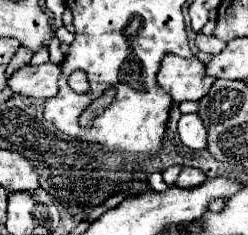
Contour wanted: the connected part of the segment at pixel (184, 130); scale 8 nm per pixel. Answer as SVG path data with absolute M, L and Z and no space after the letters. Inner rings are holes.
M182 114L182 118L178 120L178 136L182 144L192 150L206 148L206 128L198 114Z

